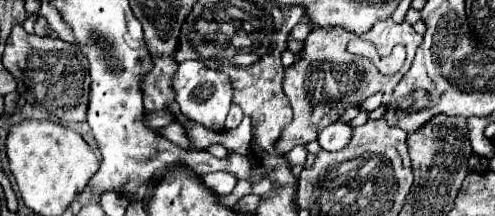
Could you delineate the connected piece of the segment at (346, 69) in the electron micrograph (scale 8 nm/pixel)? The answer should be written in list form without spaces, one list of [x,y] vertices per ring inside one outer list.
[[[408,24],[406,32],[404,32],[404,46],[406,46],[408,58],[406,58],[404,66],[400,68],[400,72],[396,76],[382,76],[370,60],[346,52],[346,44],[352,38],[354,38],[354,34],[350,34],[346,30],[314,30],[306,38],[306,44],[300,52],[302,58],[284,72],[282,90],[290,100],[294,118],[282,130],[280,140],[276,142],[278,154],[290,152],[296,144],[312,142],[318,136],[320,120],[326,116],[326,112],[342,114],[346,108],[350,108],[354,104],[360,104],[362,100],[366,100],[374,92],[382,92],[382,94],[390,96],[394,86],[400,82],[400,78],[408,72],[408,68],[412,64],[412,58],[416,54],[416,48],[422,42],[422,36],[414,32],[412,24]]]

